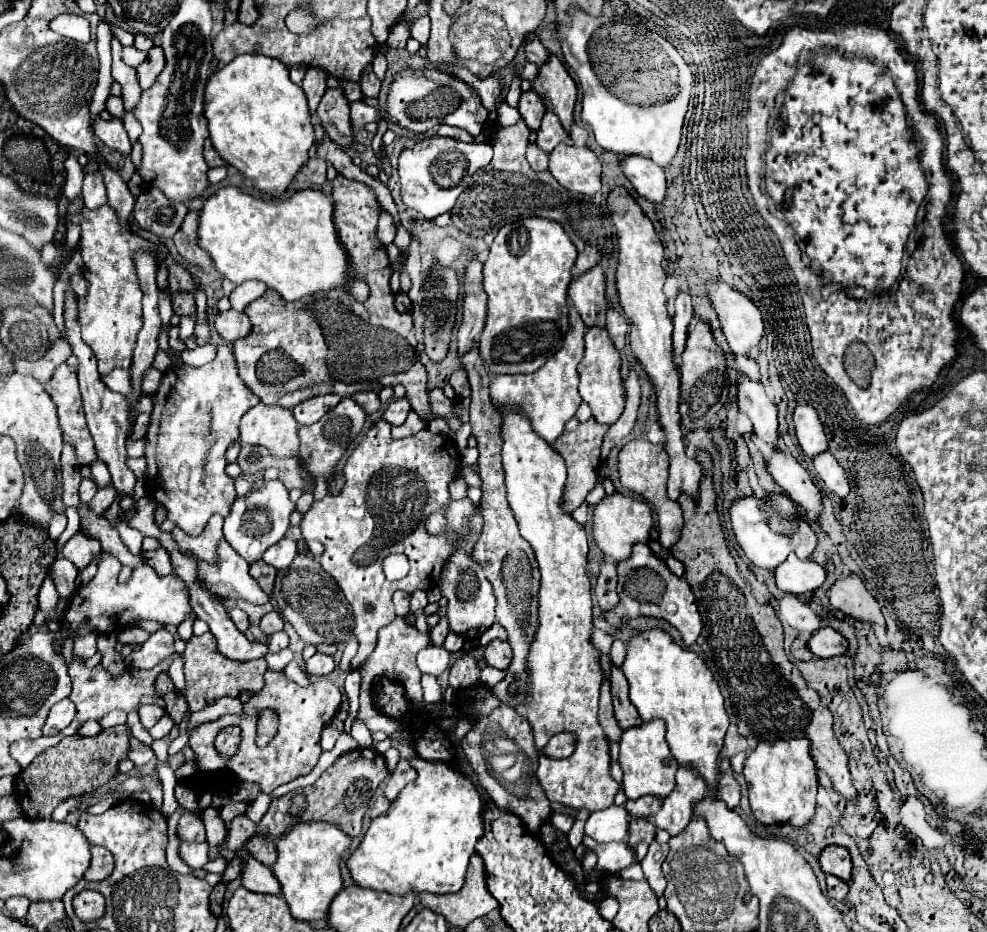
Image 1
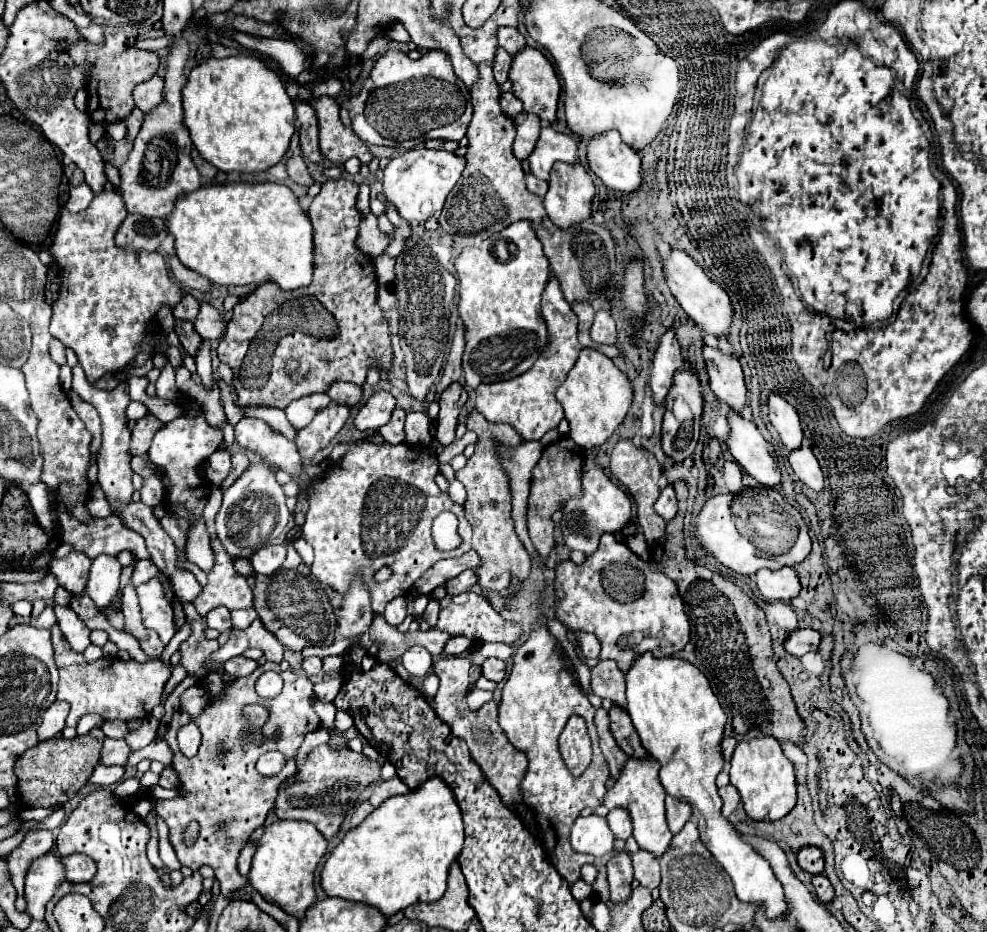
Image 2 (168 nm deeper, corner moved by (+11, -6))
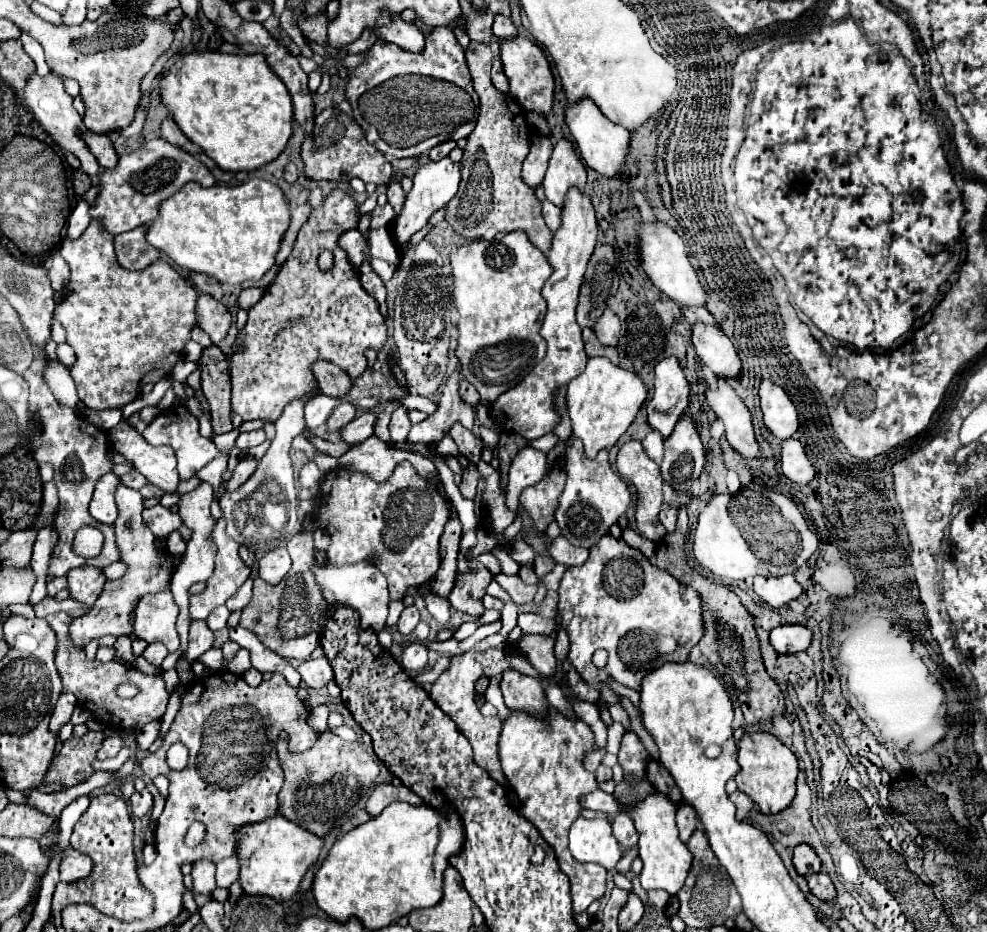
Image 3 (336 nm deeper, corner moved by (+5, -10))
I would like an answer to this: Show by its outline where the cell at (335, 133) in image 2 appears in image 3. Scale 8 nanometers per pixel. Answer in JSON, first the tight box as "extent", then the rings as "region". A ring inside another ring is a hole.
{"extent":[302,107,404,213],"region":[[[328,107],[316,117],[316,127],[312,131],[310,147],[308,137],[302,143],[302,161],[306,167],[306,177],[310,179],[328,179],[328,181],[350,181],[352,177],[360,177],[364,183],[376,183],[386,185],[388,203],[398,213],[404,203],[404,191],[400,183],[392,177],[392,165],[386,161],[386,157],[370,143],[366,143],[362,127],[342,113],[338,107]]]}

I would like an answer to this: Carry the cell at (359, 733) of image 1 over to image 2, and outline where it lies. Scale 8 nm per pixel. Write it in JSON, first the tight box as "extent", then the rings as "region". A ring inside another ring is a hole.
{"extent":[334,709,354,731],"region":[[[338,709],[338,711],[336,711],[336,719],[334,719],[334,725],[336,725],[340,731],[346,731],[346,729],[354,727],[354,719],[350,717],[350,713],[346,713],[346,711]]]}

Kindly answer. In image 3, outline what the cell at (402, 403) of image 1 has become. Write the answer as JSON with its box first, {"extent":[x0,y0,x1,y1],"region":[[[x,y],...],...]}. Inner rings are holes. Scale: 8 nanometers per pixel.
{"extent":[342,411,378,445],"region":[[[366,411],[360,417],[356,417],[354,421],[350,421],[344,431],[342,431],[342,439],[350,445],[358,445],[362,441],[366,441],[372,433],[374,433],[374,425],[378,421],[376,411]]]}

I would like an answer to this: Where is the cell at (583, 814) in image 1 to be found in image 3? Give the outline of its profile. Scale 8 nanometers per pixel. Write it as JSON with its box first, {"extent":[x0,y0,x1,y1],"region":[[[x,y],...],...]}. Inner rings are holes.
{"extent":[582,789,692,895],"region":[[[598,789],[598,791],[592,791],[590,795],[582,797],[582,807],[594,809],[600,813],[608,813],[608,815],[618,815],[618,813],[630,815],[636,825],[636,831],[640,835],[638,847],[640,847],[640,859],[644,861],[644,869],[640,873],[642,887],[646,891],[648,889],[664,889],[670,895],[678,893],[678,889],[682,887],[682,883],[686,879],[686,871],[690,869],[692,855],[678,837],[678,829],[676,829],[676,821],[674,821],[676,805],[674,805],[674,801],[670,803],[668,795],[654,791],[654,793],[646,795],[644,799],[636,799],[634,803],[622,805],[614,795],[608,795],[602,789]]]}

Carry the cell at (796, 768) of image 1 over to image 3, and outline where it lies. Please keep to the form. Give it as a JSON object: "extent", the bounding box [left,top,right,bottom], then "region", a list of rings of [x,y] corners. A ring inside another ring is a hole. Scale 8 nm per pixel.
{"extent":[734,733,798,815],"region":[[[746,733],[738,741],[738,763],[740,771],[734,777],[738,789],[746,793],[764,815],[776,815],[786,807],[790,807],[790,803],[796,797],[798,761],[786,745],[782,745],[770,733]]]}

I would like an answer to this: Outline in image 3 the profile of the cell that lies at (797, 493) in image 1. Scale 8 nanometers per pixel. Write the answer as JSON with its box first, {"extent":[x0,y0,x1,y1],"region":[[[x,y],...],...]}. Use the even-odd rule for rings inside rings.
{"extent":[706,379,760,457],"region":[[[716,379],[718,387],[706,389],[708,405],[714,409],[714,413],[724,421],[726,425],[726,439],[732,445],[736,453],[746,457],[760,457],[760,445],[754,435],[752,427],[752,415],[744,401],[734,393],[728,381]]]}

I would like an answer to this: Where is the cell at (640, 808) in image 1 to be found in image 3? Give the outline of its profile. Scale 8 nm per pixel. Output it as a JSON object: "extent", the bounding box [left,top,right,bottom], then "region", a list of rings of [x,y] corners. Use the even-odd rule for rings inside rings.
{"extent":[612,815,638,847],"region":[[[618,815],[614,821],[612,821],[612,833],[614,837],[618,839],[618,843],[622,847],[632,847],[638,843],[638,833],[634,829],[634,823],[628,815]]]}

